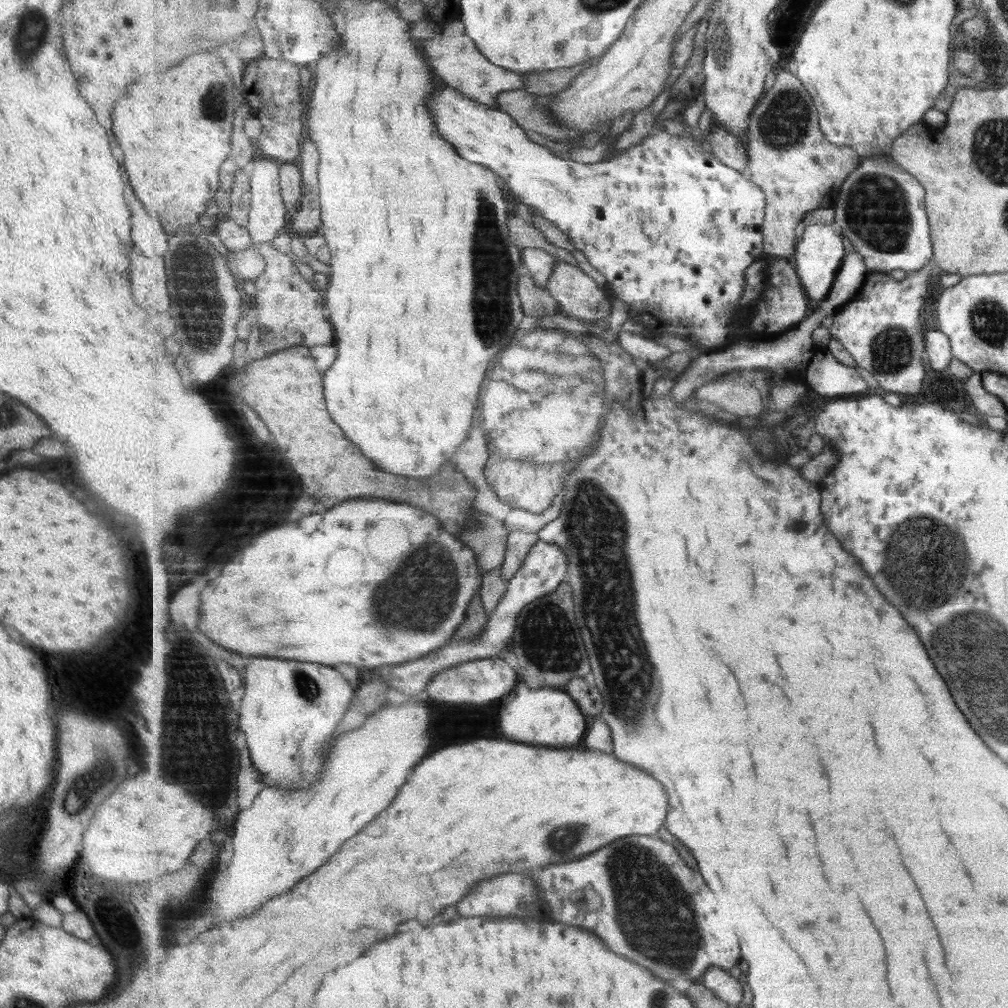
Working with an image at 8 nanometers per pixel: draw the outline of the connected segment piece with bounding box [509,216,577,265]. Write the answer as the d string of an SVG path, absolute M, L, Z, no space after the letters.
M509 218L509 230L511 230L511 240L515 240L515 244L520 249L529 247L542 248L545 252L551 253L551 256L567 261L569 264L577 265L575 256L572 252L564 248L555 246L535 225L525 222L523 218Z

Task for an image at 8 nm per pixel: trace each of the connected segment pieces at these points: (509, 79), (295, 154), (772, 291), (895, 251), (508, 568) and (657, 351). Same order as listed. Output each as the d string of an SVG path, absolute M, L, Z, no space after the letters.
M440 33L432 38L420 40L420 46L430 67L434 69L434 74L443 84L456 88L467 98L479 101L491 108L499 109L497 102L499 94L509 90L523 89L526 83L525 74L503 68L502 65L489 61L478 50L475 41L467 34L444 36Z
M257 58L245 63L242 81L244 94L234 90L237 107L246 99L262 126L262 133L255 140L257 152L273 158L280 164L300 164L302 155L301 136L307 104L303 104L303 86L299 70L296 64L285 60Z
M766 254L769 266L766 268L767 284L763 297L757 299L755 312L751 312L749 334L755 339L775 338L789 329L794 329L807 318L809 300L802 280L797 274L796 267L791 258L776 257Z
M863 157L855 172L843 183L835 205L834 225L857 248L870 271L889 273L891 270L915 272L925 268L934 258L934 241L931 236L930 216L927 212L926 188L907 172L893 157Z
M513 532L508 534L506 559L501 568L503 578L510 581L517 574L517 571L524 565L527 555L530 554L539 539L537 533L523 534L523 532Z
M625 330L618 334L618 342L632 357L645 360L650 365L667 360L673 353L662 344Z

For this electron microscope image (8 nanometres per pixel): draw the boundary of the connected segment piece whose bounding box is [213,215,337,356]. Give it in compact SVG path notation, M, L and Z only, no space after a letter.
M223 215L217 220L223 224L221 226L215 224L213 230L220 240L225 242L225 249L245 250L251 246L257 249L267 261L265 272L253 282L257 292L252 296L252 306L257 306L257 310L251 310L259 314L257 318L261 322L262 345L266 356L291 347L311 348L335 344L337 336L335 336L334 324L329 324L329 318L323 314L323 306L326 302L323 302L323 296L319 294L319 290L313 289L311 284L299 274L295 262L273 248L271 242L254 242L250 238L248 227L238 225L229 216Z

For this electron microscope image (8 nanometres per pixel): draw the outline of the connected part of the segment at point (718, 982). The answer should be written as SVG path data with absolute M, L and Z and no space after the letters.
M709 967L704 976L704 985L731 1007L743 1002L743 984L737 978L733 978L726 969Z

